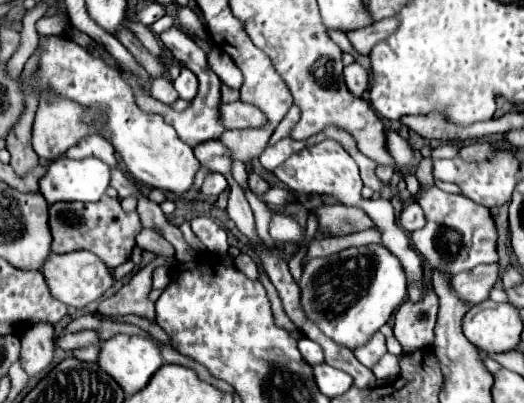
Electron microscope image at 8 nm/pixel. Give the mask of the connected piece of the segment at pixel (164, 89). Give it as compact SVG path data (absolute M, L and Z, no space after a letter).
M152 77L152 91L150 93L152 93L154 99L158 99L158 101L162 101L166 105L170 105L170 103L174 103L178 99L176 89L172 87L172 81L162 79L162 77Z

